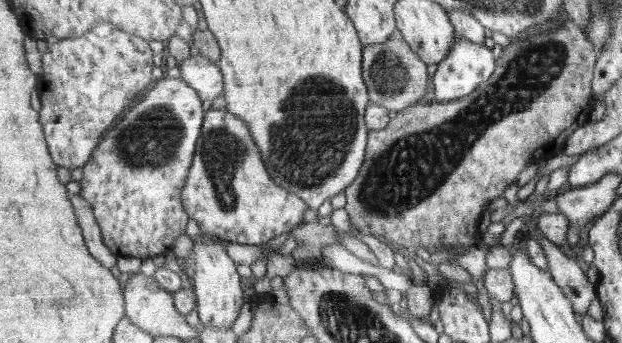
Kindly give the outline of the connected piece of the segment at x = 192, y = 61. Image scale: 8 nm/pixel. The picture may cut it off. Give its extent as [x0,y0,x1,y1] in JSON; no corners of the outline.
[177,54,225,104]

